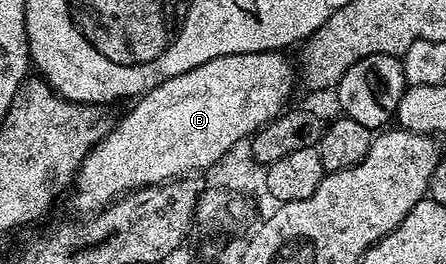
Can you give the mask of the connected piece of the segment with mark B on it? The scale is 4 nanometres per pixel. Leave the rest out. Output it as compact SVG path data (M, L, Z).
M277 51L213 58L185 74L161 81L156 88L138 97L130 105L132 108L120 120L114 121L107 137L96 144L95 149L83 160L69 192L72 206L83 212L79 214L94 214L138 188L152 188L154 184L165 184L169 180L199 174L195 172L206 173L235 143L253 137L271 120L283 115L295 84L297 88L296 65L292 61L290 64L283 56L286 55L282 51Z

